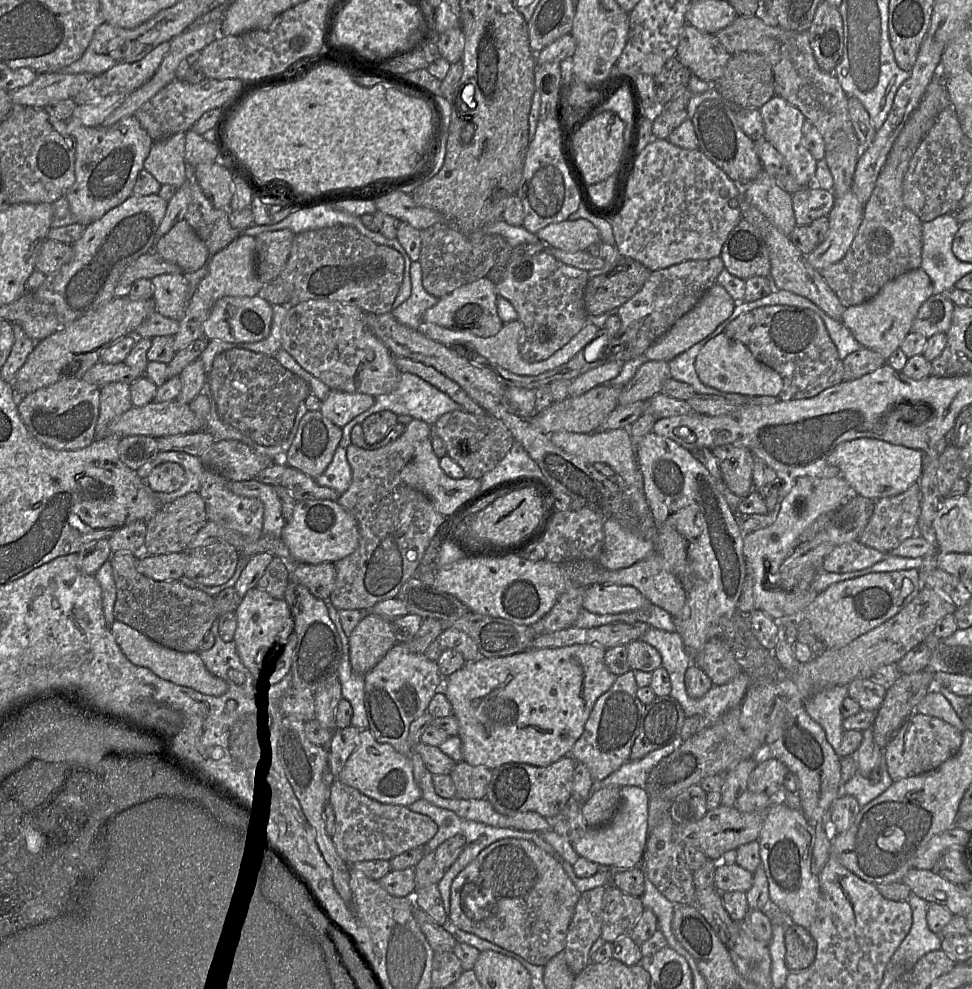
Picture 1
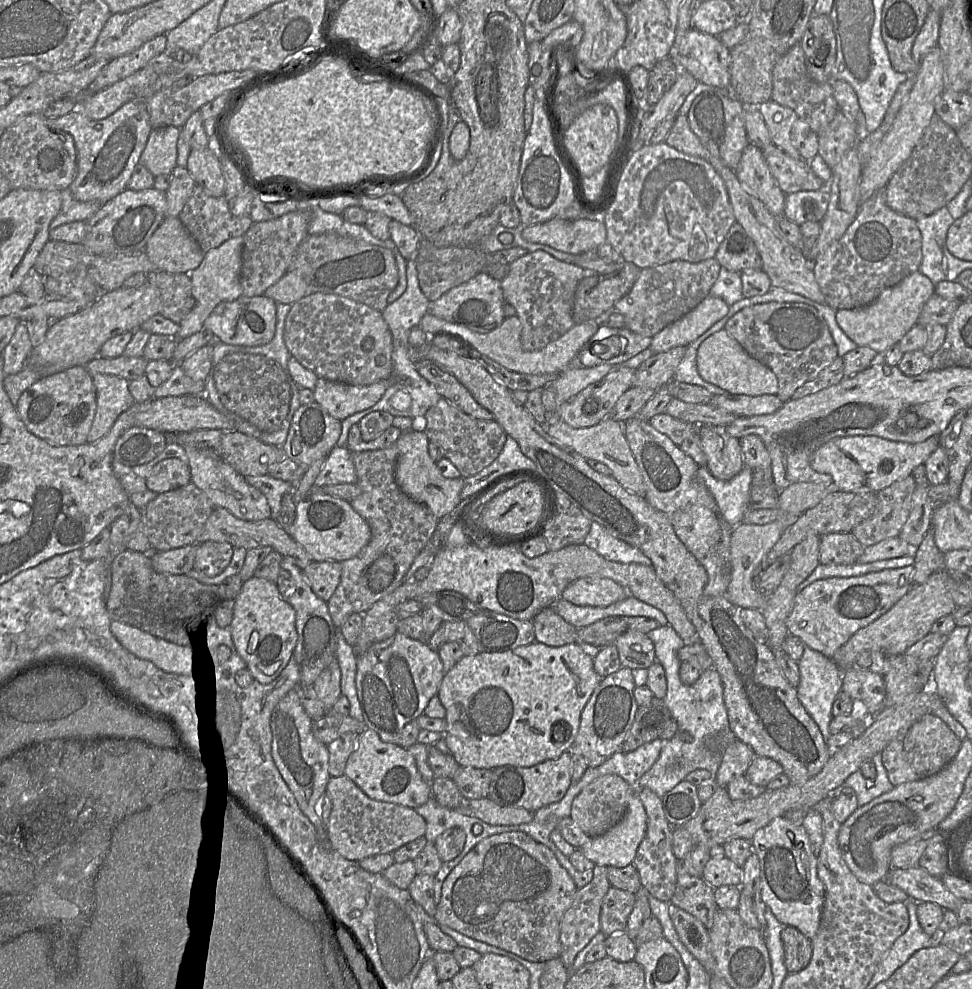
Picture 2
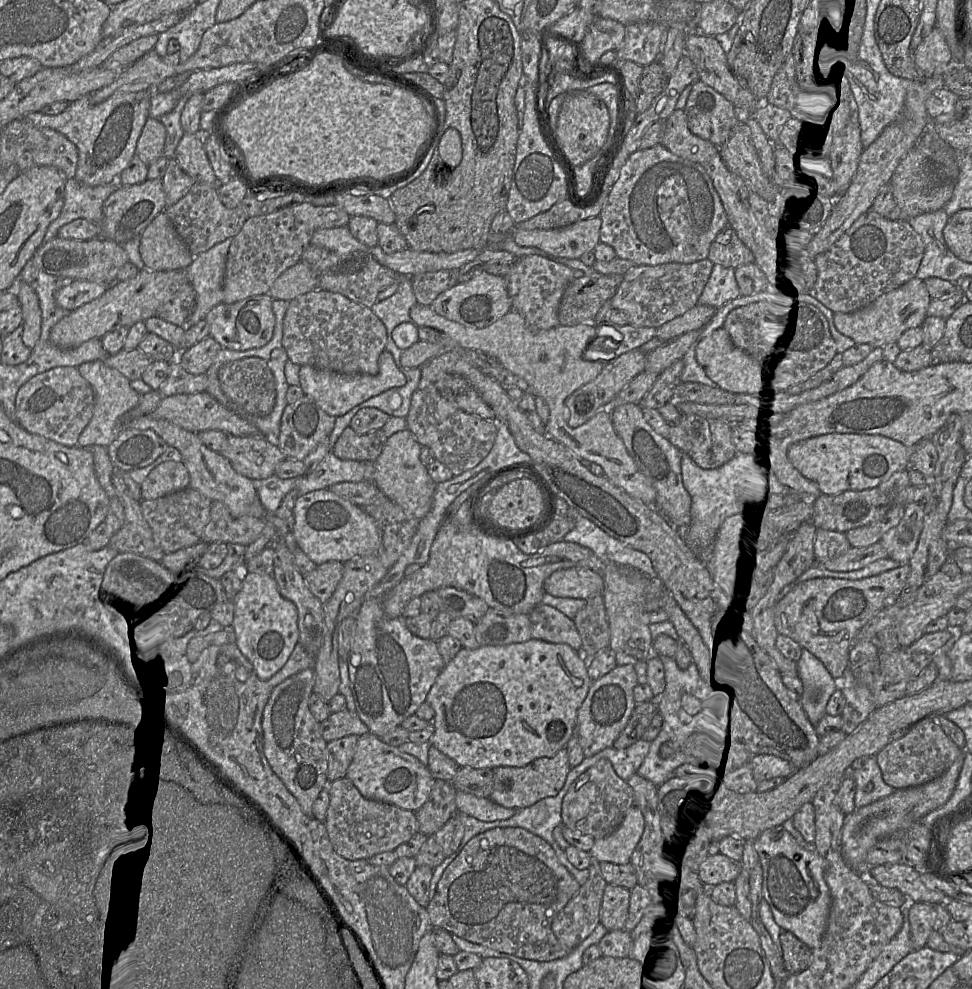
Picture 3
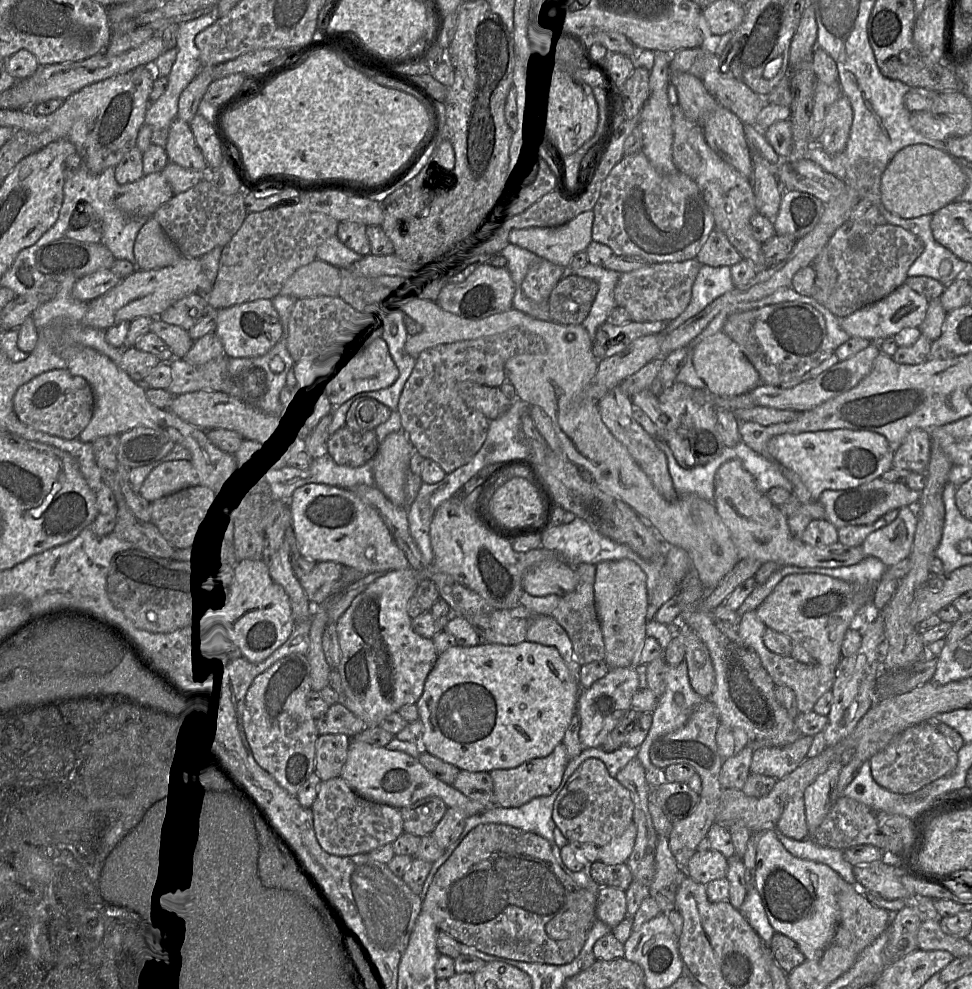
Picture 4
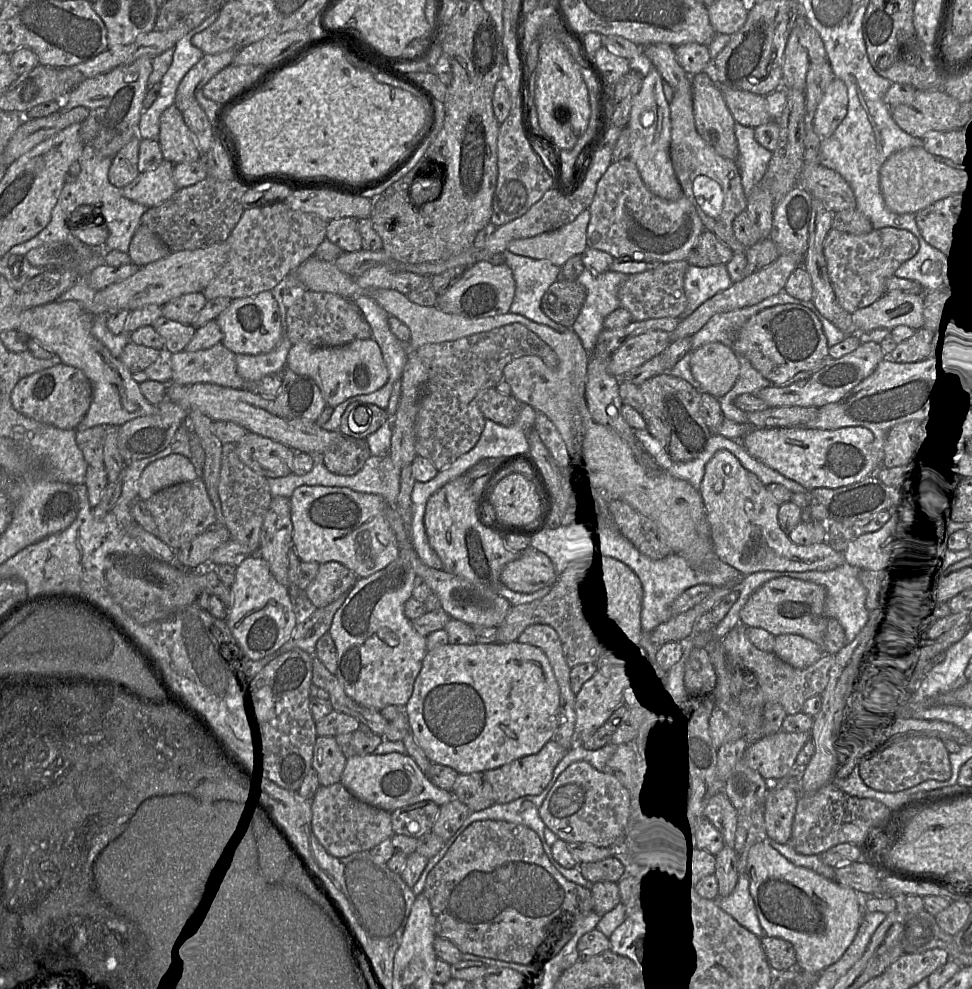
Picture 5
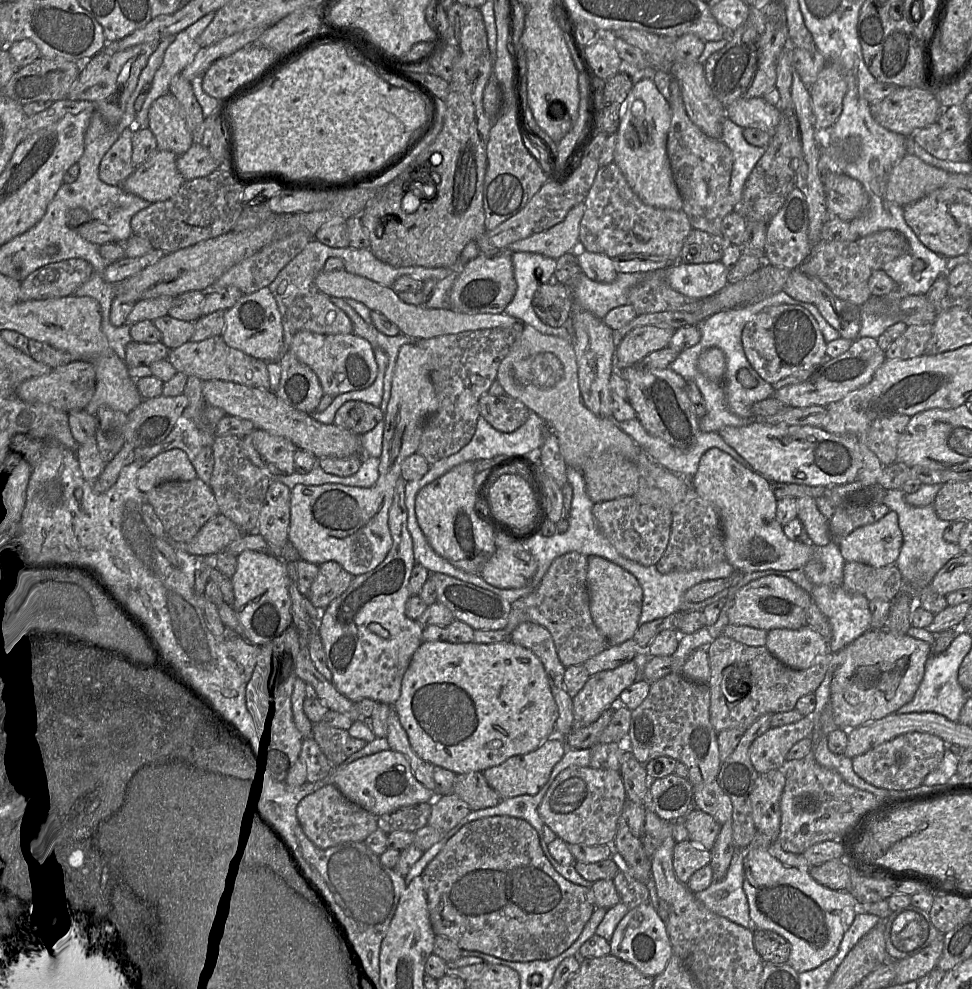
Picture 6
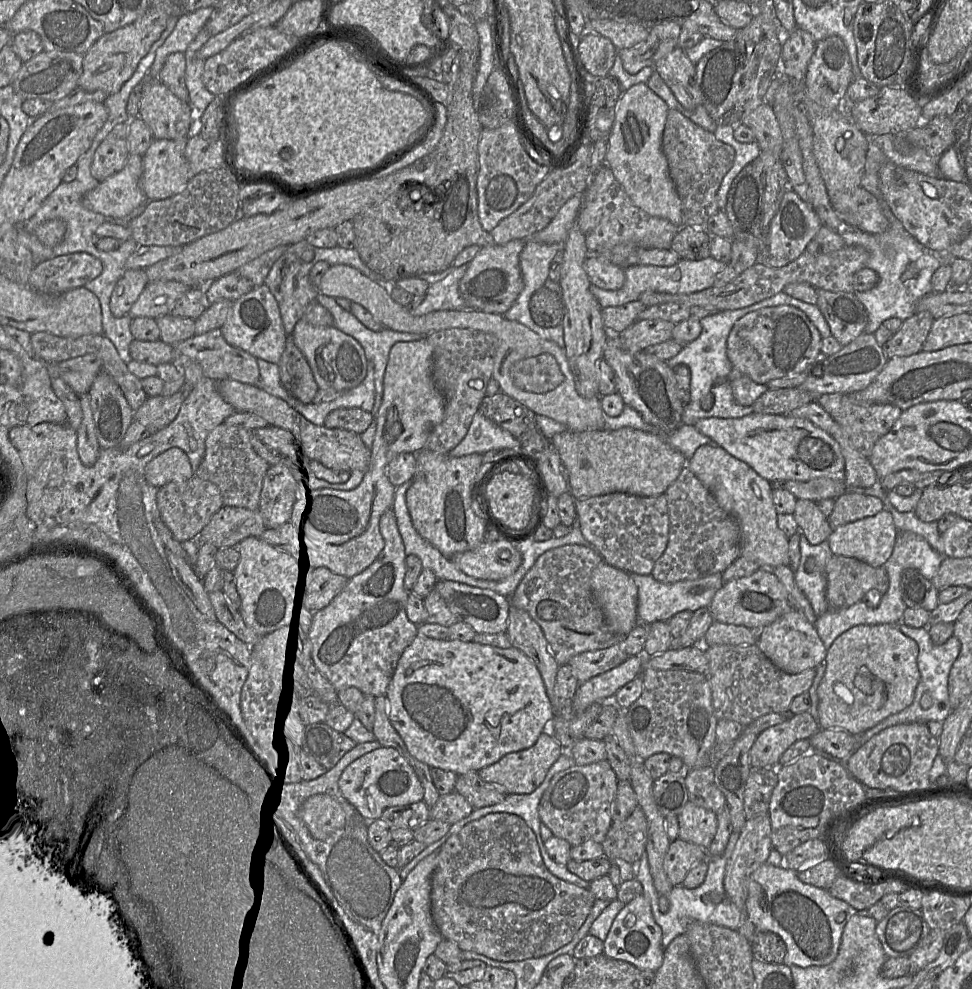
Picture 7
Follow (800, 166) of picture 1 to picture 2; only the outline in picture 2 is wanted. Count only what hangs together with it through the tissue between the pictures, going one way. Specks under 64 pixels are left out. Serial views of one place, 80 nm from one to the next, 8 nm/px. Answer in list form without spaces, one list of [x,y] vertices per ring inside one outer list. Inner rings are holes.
[[[769,99],[757,107],[768,128],[772,143],[794,159],[803,159],[792,145],[790,133],[794,122],[799,118],[791,109]]]

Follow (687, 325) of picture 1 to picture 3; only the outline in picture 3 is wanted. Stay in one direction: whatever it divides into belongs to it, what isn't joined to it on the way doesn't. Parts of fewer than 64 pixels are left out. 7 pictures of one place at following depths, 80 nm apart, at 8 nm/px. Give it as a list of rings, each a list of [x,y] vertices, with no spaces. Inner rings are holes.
[[[696,304],[684,314],[658,327],[655,336],[667,342],[689,331],[702,330],[716,310],[713,306]]]

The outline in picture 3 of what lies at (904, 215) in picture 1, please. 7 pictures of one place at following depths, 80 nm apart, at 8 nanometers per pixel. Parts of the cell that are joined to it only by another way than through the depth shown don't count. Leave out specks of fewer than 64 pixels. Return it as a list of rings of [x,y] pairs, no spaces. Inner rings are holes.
[[[872,210],[864,212],[829,248],[816,255],[810,293],[834,313],[851,313],[866,307],[917,275],[924,253],[921,236],[907,221],[888,219]]]

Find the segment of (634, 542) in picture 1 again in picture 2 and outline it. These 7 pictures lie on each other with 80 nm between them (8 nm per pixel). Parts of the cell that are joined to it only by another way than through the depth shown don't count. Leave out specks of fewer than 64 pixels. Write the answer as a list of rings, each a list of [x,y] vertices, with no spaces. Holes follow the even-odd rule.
[[[592,521],[584,545],[604,559],[619,563],[639,563],[651,566],[651,560],[641,550],[615,538],[597,522]]]

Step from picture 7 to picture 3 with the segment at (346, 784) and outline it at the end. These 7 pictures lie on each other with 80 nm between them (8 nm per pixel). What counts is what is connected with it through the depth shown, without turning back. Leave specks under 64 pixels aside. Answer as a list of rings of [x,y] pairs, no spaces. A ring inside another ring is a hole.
[[[371,732],[358,737],[346,778],[365,798],[394,804],[410,811],[418,810],[427,801],[436,780],[427,765],[422,764],[413,755],[400,751],[398,747],[384,743]],[[461,791],[456,792],[455,801],[458,813],[484,822],[509,819],[519,810],[505,808],[494,803],[490,798],[479,798]]]

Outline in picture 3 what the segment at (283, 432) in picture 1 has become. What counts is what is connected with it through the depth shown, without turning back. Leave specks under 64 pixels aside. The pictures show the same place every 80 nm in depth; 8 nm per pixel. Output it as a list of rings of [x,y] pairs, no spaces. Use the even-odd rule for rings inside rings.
[[[249,357],[229,362],[218,370],[225,395],[245,412],[265,416],[276,400],[274,376],[265,360]]]

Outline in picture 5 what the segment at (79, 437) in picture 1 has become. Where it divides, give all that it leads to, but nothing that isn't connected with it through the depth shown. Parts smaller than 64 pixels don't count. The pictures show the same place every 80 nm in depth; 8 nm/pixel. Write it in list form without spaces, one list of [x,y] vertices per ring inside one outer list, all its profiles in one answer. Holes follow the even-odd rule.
[[[61,362],[21,379],[12,391],[11,402],[16,411],[28,418],[76,430],[92,402],[92,387],[80,369]]]

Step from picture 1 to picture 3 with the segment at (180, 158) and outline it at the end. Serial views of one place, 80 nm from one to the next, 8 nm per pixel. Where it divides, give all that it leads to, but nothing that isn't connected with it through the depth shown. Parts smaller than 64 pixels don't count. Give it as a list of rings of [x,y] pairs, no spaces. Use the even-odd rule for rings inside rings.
[[[149,117],[137,142],[136,155],[147,165],[164,155],[166,129],[160,120]]]

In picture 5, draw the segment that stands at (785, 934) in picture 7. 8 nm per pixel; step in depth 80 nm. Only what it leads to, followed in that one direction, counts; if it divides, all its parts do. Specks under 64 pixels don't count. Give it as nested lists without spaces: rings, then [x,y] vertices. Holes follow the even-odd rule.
[[[767,838],[751,847],[747,858],[746,875],[749,892],[765,935],[780,937],[790,942],[796,953],[797,968],[801,971],[819,973],[838,961],[853,942],[861,920],[867,912],[859,906],[855,890],[839,885],[836,881],[810,869],[792,864],[770,845]]]

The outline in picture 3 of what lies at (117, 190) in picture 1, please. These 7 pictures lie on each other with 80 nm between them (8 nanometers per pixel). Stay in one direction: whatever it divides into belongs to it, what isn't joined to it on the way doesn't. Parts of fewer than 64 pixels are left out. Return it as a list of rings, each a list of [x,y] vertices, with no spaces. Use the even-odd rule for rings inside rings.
[[[154,89],[139,92],[116,92],[100,104],[93,105],[89,95],[71,102],[57,115],[31,112],[24,117],[33,125],[51,128],[66,136],[78,150],[78,166],[74,178],[95,187],[116,182],[136,154],[138,139],[147,121]]]

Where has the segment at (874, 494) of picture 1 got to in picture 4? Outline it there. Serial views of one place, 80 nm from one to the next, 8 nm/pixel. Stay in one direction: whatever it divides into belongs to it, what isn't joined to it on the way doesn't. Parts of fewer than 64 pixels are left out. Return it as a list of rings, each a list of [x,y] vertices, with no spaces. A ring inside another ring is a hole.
[[[849,429],[777,435],[768,441],[767,450],[772,460],[799,476],[817,501],[824,490],[845,490],[880,478],[892,468],[894,457],[883,435]]]

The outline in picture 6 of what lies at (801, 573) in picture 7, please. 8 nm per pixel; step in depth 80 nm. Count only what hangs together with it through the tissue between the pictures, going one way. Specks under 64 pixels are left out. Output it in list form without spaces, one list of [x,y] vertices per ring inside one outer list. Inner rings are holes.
[[[836,542],[813,546],[813,556],[802,569],[815,586],[841,586],[845,559]]]

